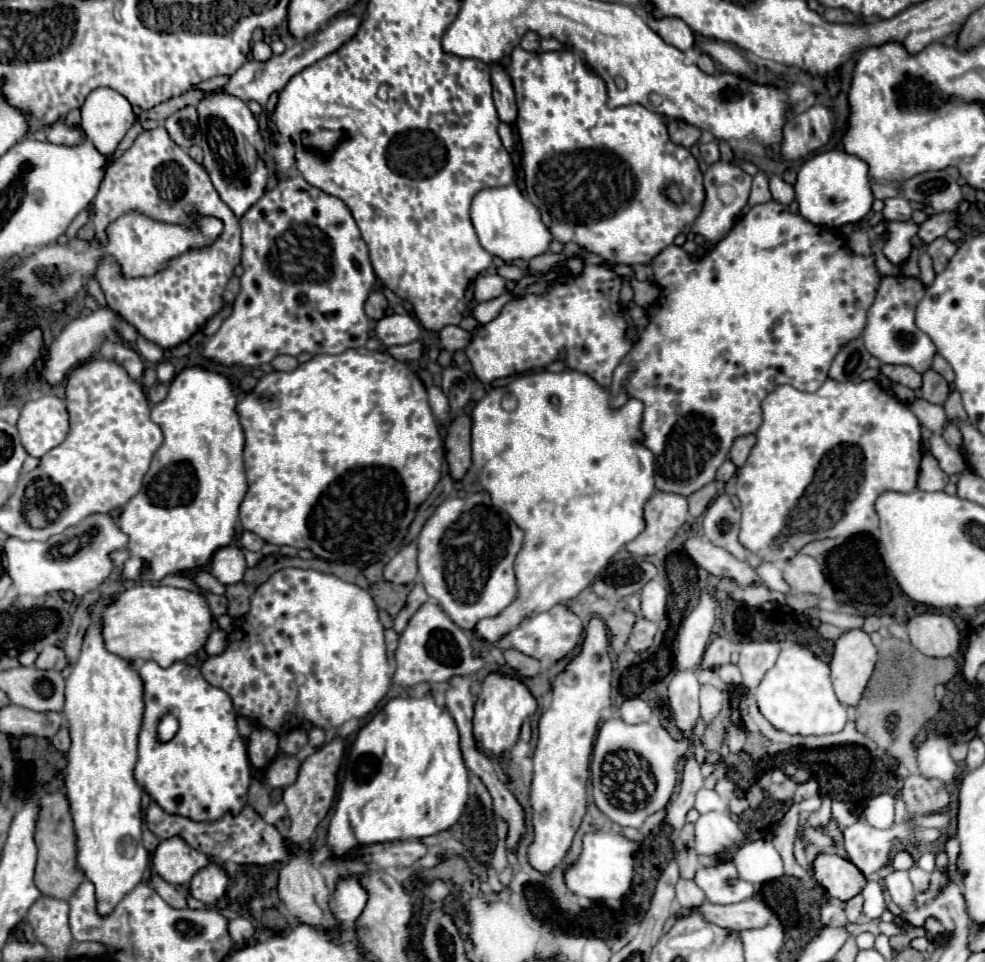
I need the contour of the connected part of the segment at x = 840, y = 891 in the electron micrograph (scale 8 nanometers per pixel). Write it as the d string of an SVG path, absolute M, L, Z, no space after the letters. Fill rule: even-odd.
M821 853L815 857L813 877L829 897L835 897L839 901L849 901L855 897L867 881L851 861L841 859L833 853Z

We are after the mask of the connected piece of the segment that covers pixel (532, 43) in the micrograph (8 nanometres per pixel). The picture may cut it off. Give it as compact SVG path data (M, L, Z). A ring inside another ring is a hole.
M527 31L521 39L521 47L525 51L539 51L539 41L541 41L541 37L535 31Z

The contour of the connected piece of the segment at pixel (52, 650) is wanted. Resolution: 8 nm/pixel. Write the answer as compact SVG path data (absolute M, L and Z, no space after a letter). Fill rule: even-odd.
M47 645L39 651L39 657L35 661L35 667L39 669L55 669L55 671L63 671L67 667L65 661L65 653L61 647L57 645Z

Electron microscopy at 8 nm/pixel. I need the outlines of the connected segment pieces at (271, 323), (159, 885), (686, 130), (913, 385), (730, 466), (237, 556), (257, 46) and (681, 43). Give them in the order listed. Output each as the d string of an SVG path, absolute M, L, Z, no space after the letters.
M293 173L289 179L285 181L279 181L275 189L267 191L243 217L241 217L241 229L243 229L243 257L241 257L241 265L245 269L245 273L241 275L241 291L233 303L233 313L223 321L223 325L219 327L219 331L209 337L203 345L201 345L201 357L203 359L209 359L217 365L223 365L223 367L259 367L263 363L271 363L275 357L279 355L293 355L297 357L299 353L311 353L311 355L317 355L317 353L343 353L345 349L351 349L351 347L363 347L369 339L369 331L371 331L371 321L367 319L365 311L363 311L363 305L371 293L371 289L375 289L375 283L377 283L377 275L371 267L371 261L369 261L369 247L367 243L363 241L361 237L361 231L349 211L349 207L339 199L339 197L333 197L333 195L327 195L325 191L313 187L311 183L307 183L299 173Z
M153 873L149 885L151 885L151 887L161 895L161 899L163 899L165 903L169 903L171 907L175 907L175 909L183 909L183 907L187 907L187 901L185 901L183 893L181 893L175 885L167 883L163 877L159 877L159 875Z
M671 121L669 123L669 137L673 143L677 145L683 145L683 147L691 147L699 141L701 137L701 131L697 127L691 127L687 123L681 123L681 121Z
M883 365L881 373L889 377L891 381L897 381L909 389L919 389L921 387L921 373L907 365Z
M727 459L727 461L719 467L719 471L717 471L717 481L719 481L719 483L727 483L727 481L735 475L735 471L737 471L735 463L731 463L731 459Z
M235 545L223 547L213 555L211 561L211 573L217 577L219 583L223 585L235 585L243 579L247 565L245 565L245 557L243 551Z
M253 43L253 47L251 47L251 57L255 59L255 61L267 61L269 57L271 57L273 53L271 53L271 47L267 45L267 43Z
M649 17L649 27L655 33L659 33L659 37L665 43L677 47L679 51L689 51L695 45L693 31L681 19L661 19L661 21L655 21L655 19Z

